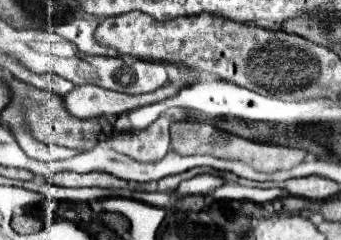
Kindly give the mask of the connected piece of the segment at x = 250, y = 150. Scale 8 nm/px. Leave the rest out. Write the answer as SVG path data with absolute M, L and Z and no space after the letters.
M173 123L171 125L171 149L179 155L211 155L219 159L233 159L233 161L243 161L251 165L257 171L273 173L281 169L291 169L299 165L305 159L303 149L293 149L293 147L281 147L281 145L265 145L265 143L255 143L249 139L241 139L237 135L225 133L213 125L207 123Z

